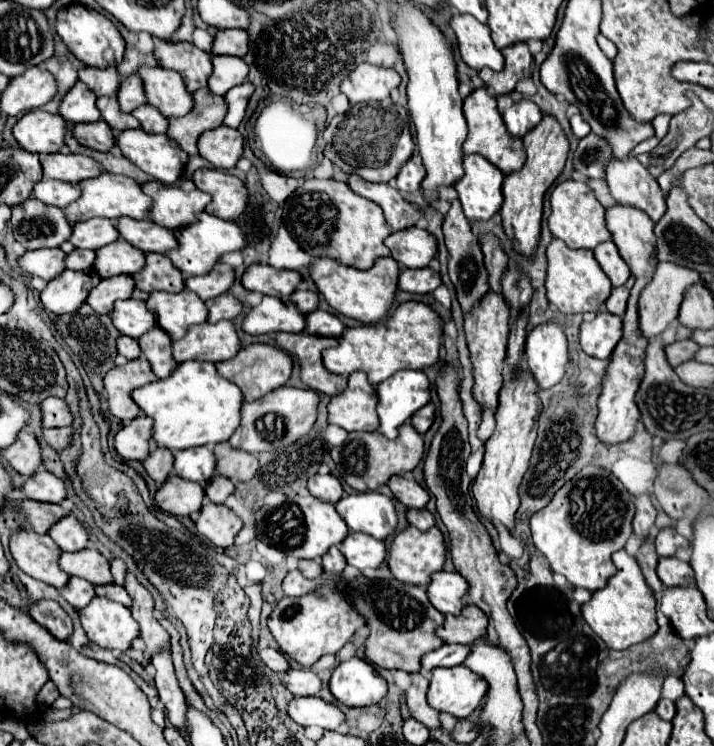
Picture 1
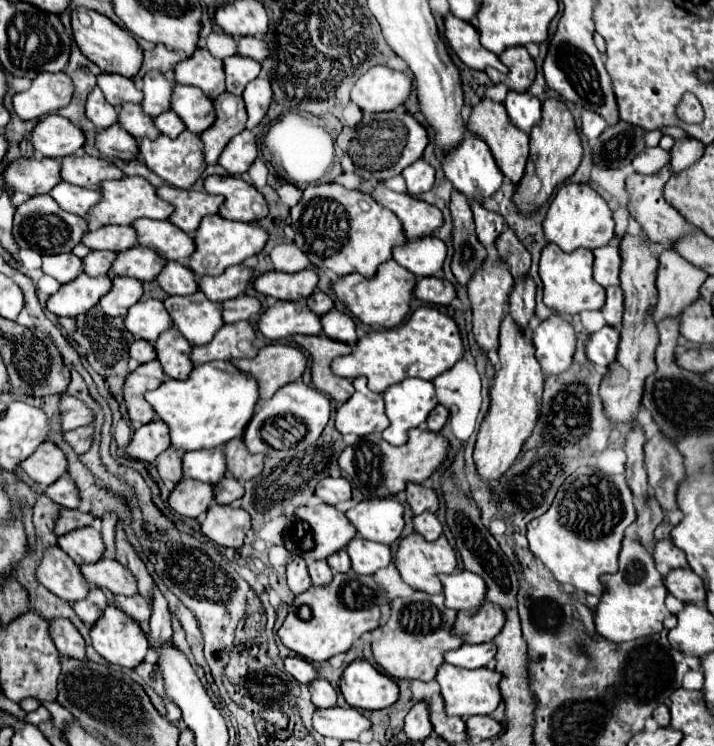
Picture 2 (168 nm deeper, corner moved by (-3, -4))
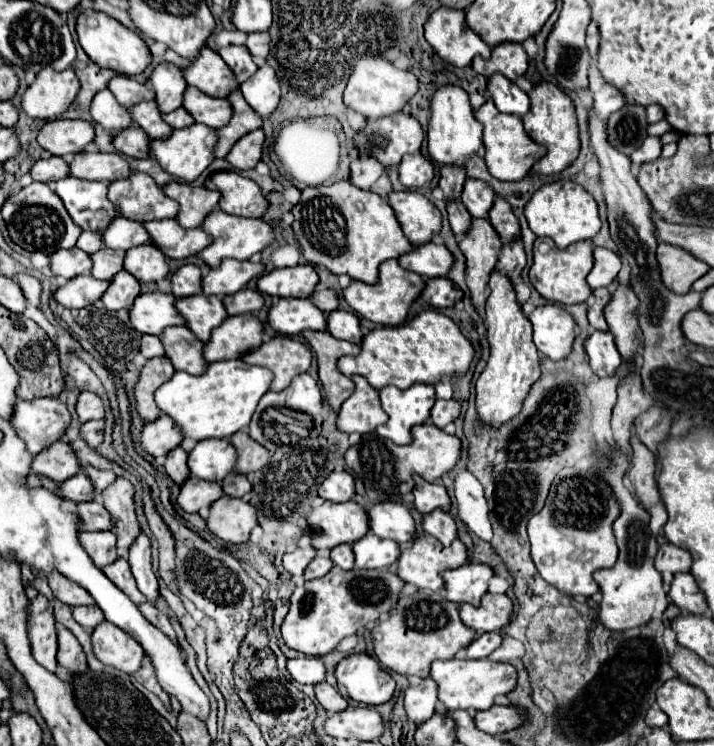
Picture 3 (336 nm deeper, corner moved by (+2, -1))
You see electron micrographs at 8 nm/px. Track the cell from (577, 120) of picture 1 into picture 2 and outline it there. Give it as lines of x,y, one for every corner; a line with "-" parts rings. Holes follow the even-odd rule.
584,111
582,113
582,133
590,141
596,141
606,127
608,127
608,123
606,123
606,119
602,115
596,115
594,111

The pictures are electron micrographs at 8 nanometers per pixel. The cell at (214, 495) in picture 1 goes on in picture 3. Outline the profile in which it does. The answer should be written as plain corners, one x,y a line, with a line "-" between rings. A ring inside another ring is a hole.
231,472
223,482
223,494
225,496
235,496
235,498
241,498
243,494
247,494
251,490
251,484
249,480
243,476
243,474
237,474
237,472

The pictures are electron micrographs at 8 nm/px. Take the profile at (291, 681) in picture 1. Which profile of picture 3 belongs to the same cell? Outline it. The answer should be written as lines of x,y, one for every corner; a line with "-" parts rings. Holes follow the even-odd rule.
327,682
315,684
315,696
317,696
319,704
321,704
329,714
341,712
341,710
345,710
345,708
349,706
347,700
345,700
333,686
329,686

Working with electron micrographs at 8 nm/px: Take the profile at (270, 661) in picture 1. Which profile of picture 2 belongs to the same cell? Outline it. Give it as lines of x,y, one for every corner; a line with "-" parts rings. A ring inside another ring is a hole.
286,657
286,659
284,659
284,667
286,667
286,671
288,671
296,681
306,683
306,685
312,683
312,679
318,677
316,667
314,667
310,661
302,659
302,657

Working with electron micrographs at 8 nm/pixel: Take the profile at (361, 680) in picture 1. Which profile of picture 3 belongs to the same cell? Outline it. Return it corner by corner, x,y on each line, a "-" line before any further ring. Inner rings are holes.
351,654
343,658
335,670
335,678
339,686
345,686
349,698
367,706
385,704
395,692
395,680
367,654

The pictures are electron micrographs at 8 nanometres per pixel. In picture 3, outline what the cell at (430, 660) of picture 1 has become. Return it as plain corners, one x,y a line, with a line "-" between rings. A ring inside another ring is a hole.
487,632
477,636
467,648
459,650
455,654
455,658
461,660
479,660
479,658
487,658
493,650
497,650
501,646
501,636
497,632

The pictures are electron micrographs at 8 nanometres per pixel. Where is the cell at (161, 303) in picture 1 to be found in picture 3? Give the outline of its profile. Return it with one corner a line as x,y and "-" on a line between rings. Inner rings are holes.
195,294
187,298
177,298
175,308
185,318
187,328
191,328
191,332
201,342
207,342
211,336
211,330
217,328
227,318
223,302
217,296

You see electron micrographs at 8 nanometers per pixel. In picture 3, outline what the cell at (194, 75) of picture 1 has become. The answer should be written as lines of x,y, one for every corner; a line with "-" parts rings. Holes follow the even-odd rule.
203,46
199,50
197,58
191,60
191,64
183,70
183,78
189,86
195,86
215,98
227,98
231,90
239,88
223,58
209,46

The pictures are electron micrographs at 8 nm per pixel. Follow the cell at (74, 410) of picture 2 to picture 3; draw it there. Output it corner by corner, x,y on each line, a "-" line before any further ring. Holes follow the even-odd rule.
81,392
75,404
75,412
79,416
79,422
89,422
89,420
99,420
103,418
103,402
97,394
93,392

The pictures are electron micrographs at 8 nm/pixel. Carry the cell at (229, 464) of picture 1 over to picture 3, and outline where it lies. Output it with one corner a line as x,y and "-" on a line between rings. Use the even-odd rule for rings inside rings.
245,430
235,432
235,436
231,436
231,444
237,450
235,472
239,472
239,474
255,472
269,462
269,452
261,444
257,444
255,440
251,440

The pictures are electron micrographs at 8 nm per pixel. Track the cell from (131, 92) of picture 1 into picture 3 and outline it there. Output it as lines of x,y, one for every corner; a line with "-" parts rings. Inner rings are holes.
163,62
153,70
149,82
153,86
155,102
157,102
161,114
173,112
181,106
183,92
187,88
187,84
183,80
183,74
181,74
181,68

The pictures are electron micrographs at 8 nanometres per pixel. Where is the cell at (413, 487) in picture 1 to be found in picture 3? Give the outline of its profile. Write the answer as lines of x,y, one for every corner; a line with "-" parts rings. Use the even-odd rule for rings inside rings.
413,476
413,480
415,480
415,488
413,488
415,508
421,514
427,514
427,512
431,512
435,508
449,510
449,496
447,496
443,484
425,482
421,476

